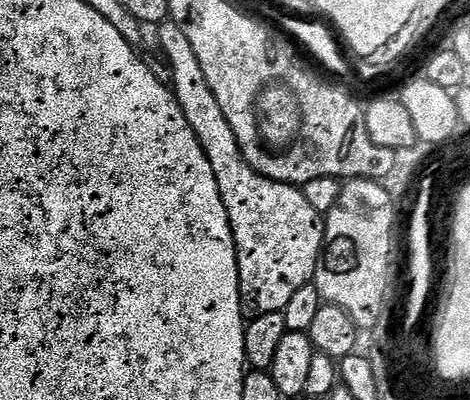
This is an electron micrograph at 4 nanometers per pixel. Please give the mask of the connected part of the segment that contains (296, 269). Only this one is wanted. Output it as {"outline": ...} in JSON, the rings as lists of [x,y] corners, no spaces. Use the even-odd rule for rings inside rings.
{"outline":[[[169,19],[159,26],[158,33],[160,33],[160,49],[164,52],[162,57],[167,62],[168,72],[171,74],[170,88],[176,94],[178,107],[182,107],[182,115],[186,115],[186,123],[190,123],[206,159],[210,159],[214,179],[218,179],[218,191],[222,195],[222,203],[226,207],[226,215],[230,219],[236,244],[240,305],[249,318],[283,313],[286,303],[290,303],[298,287],[309,284],[315,278],[316,264],[321,251],[324,250],[324,218],[321,213],[314,211],[314,207],[310,207],[303,188],[263,177],[244,157],[238,139],[234,135],[234,127],[226,123],[226,115],[222,115],[222,107],[218,107],[218,99],[214,99],[214,91],[210,91],[206,75],[202,75],[198,55],[194,55],[194,47],[190,47],[190,39],[186,39],[182,27],[178,27]]]}

